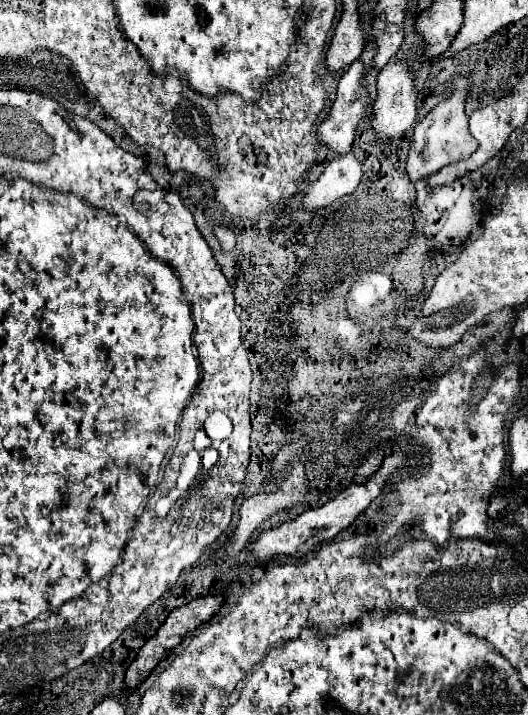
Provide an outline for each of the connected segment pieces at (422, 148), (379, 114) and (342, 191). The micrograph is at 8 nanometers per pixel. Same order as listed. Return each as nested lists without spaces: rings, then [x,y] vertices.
[[[457,78],[455,80],[455,92],[445,98],[441,104],[437,104],[413,130],[411,146],[409,146],[409,158],[407,158],[407,176],[411,182],[423,180],[435,172],[439,172],[447,164],[455,164],[459,160],[469,158],[477,142],[473,140],[469,128],[467,128],[467,116],[465,116],[465,94],[467,94],[467,80]]]
[[[391,62],[387,64],[387,68],[381,68],[377,78],[377,98],[373,102],[371,128],[377,140],[385,140],[391,136],[401,136],[407,128],[415,124],[415,118],[417,118],[417,90],[413,84],[413,76],[403,66],[403,62]]]
[[[355,154],[337,156],[327,164],[323,174],[305,190],[301,200],[305,210],[317,210],[333,204],[341,196],[353,194],[363,176],[361,160]]]

